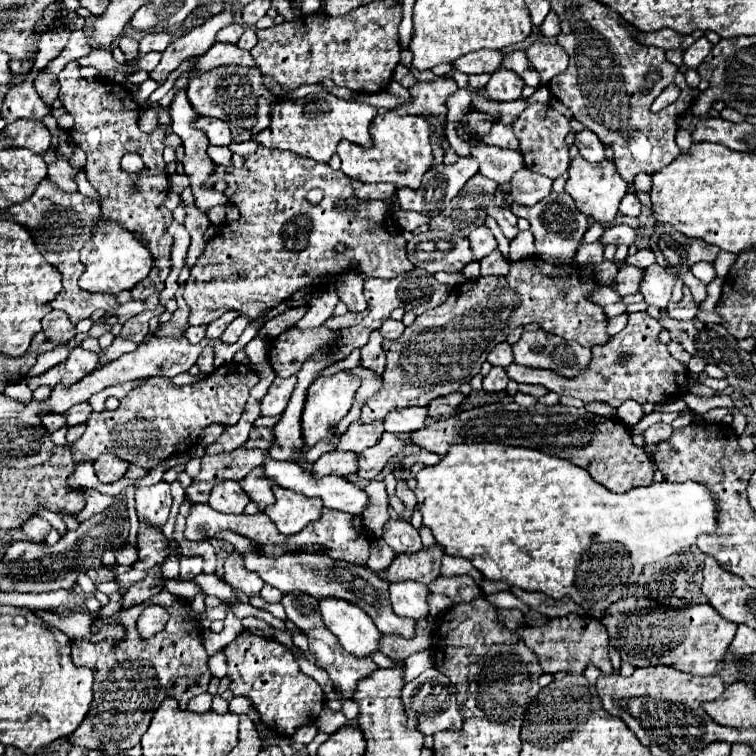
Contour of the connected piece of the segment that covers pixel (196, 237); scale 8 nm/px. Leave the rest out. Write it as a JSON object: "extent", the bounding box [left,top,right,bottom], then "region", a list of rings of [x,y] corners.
{"extent":[184,204,208,266],"region":[[[184,204],[186,208],[186,230],[190,232],[190,238],[192,238],[192,244],[190,244],[190,250],[188,250],[188,266],[194,266],[198,256],[204,252],[204,246],[206,246],[206,240],[204,240],[204,228],[208,228],[208,218],[194,206],[194,204]]]}

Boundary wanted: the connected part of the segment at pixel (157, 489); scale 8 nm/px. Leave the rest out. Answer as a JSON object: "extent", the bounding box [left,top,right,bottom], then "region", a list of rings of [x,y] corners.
{"extent":[136,482,172,526],"region":[[[158,482],[148,488],[136,488],[136,514],[146,526],[164,526],[170,514],[170,504],[172,496],[166,482]]]}

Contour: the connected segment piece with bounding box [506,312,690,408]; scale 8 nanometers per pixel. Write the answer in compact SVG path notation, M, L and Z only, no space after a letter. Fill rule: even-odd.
M636 312L636 314L628 316L628 324L622 332L618 332L606 344L596 346L592 350L592 354L594 354L592 364L588 366L588 370L584 374L580 374L576 378L564 378L556 372L536 370L536 368L518 366L518 364L510 364L506 368L506 374L510 380L514 380L518 384L522 384L522 382L540 384L556 394L568 394L568 396L580 398L582 402L604 402L614 408L618 408L626 400L634 400L638 404L670 402L684 394L684 390L688 388L690 372L686 370L686 366L682 366L678 360L674 360L668 354L666 346L658 340L660 330L662 328L656 318L652 318L646 312Z

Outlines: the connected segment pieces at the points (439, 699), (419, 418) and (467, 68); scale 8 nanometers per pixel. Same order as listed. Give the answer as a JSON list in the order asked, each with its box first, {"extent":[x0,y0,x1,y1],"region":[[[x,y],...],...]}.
[{"extent":[400,668,462,736],"region":[[[430,668],[402,688],[402,696],[400,696],[402,706],[410,714],[410,718],[412,718],[412,714],[416,716],[418,730],[424,736],[432,736],[440,730],[460,730],[462,728],[462,716],[458,712],[458,704],[456,704],[456,688],[454,688],[454,684],[444,684],[444,682],[446,682],[446,676],[440,670]]]},{"extent":[384,408,426,434],"region":[[[402,408],[390,412],[384,420],[384,430],[390,434],[404,434],[414,432],[426,424],[426,408]]]},{"extent":[454,50,502,74],"region":[[[476,50],[476,52],[460,56],[454,62],[454,68],[458,72],[464,72],[464,74],[482,74],[482,72],[492,74],[492,72],[496,72],[500,68],[500,56],[502,56],[502,52]]]}]

